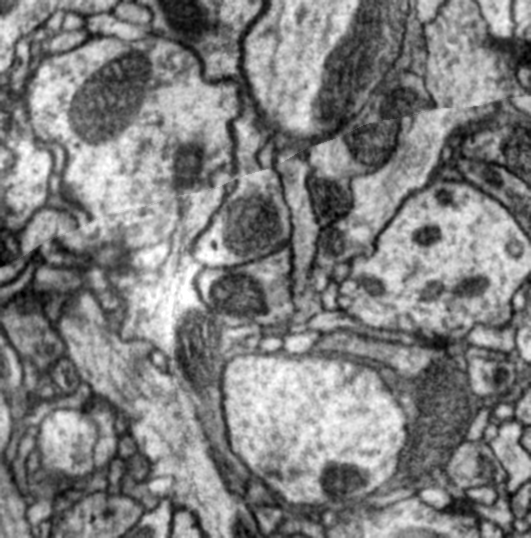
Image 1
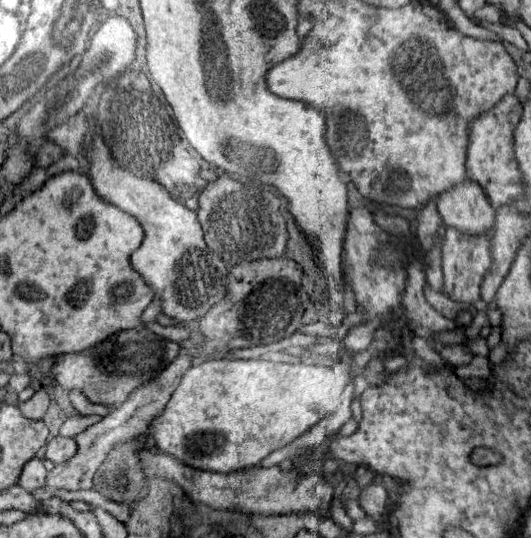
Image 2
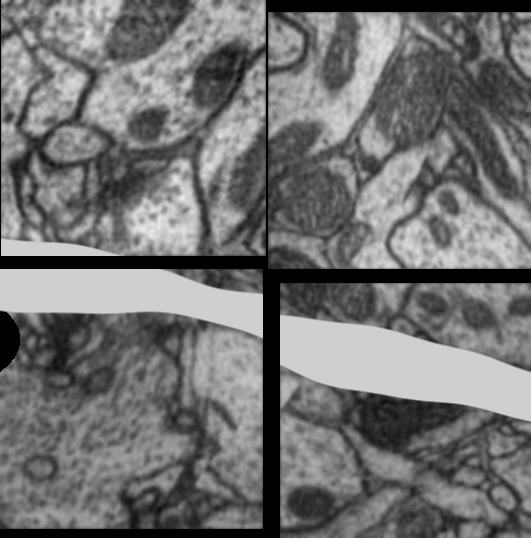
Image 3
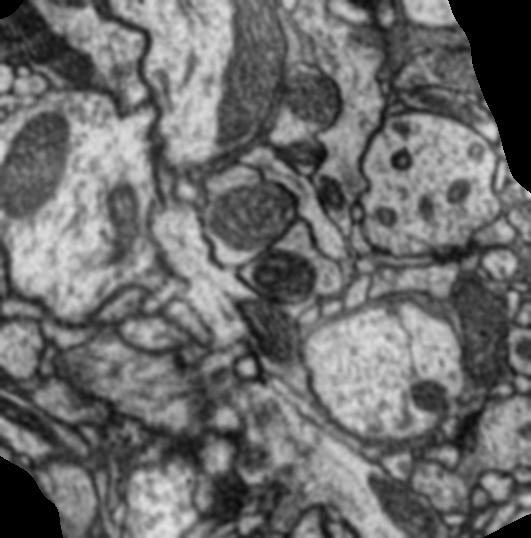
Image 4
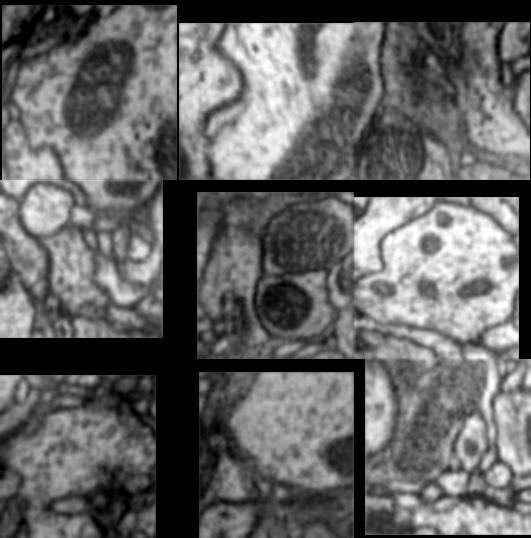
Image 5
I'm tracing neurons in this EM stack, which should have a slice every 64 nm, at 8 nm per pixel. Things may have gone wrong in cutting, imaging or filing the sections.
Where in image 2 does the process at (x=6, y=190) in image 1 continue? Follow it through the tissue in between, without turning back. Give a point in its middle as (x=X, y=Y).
(x=490, y=161)

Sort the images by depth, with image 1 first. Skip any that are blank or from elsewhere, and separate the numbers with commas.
1, 4, 5, 2, 3

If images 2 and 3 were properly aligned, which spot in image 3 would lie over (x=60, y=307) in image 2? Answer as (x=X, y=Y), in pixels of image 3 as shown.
(x=491, y=322)

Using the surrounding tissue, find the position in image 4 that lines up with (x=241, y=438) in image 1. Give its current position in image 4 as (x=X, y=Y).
(x=349, y=410)

